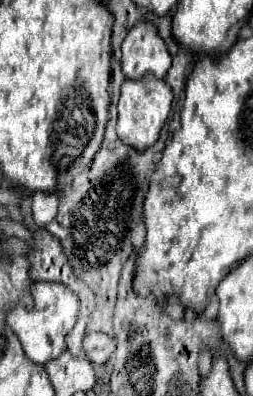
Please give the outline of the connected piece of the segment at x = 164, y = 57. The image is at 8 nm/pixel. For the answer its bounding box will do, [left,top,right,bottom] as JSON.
[121,22,171,80]

